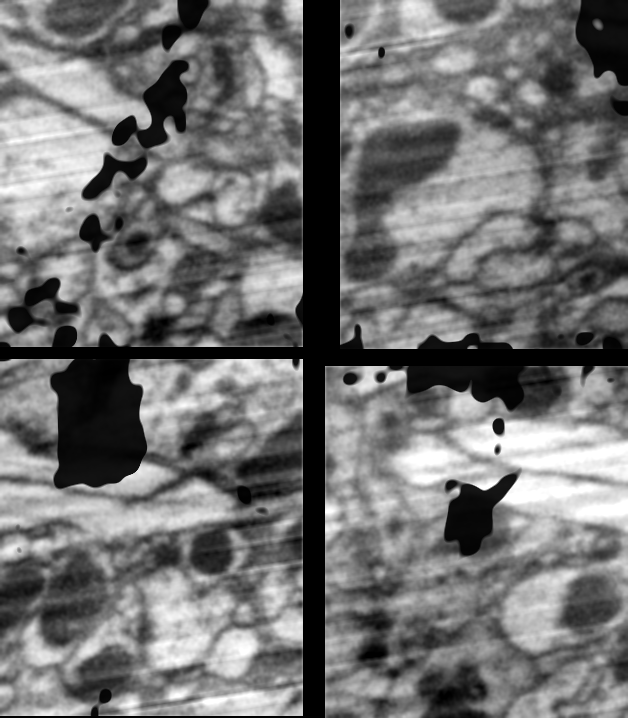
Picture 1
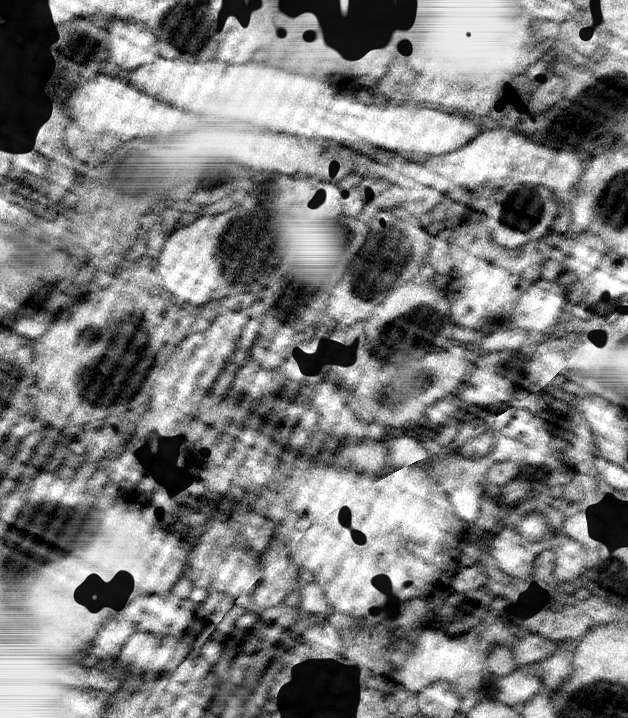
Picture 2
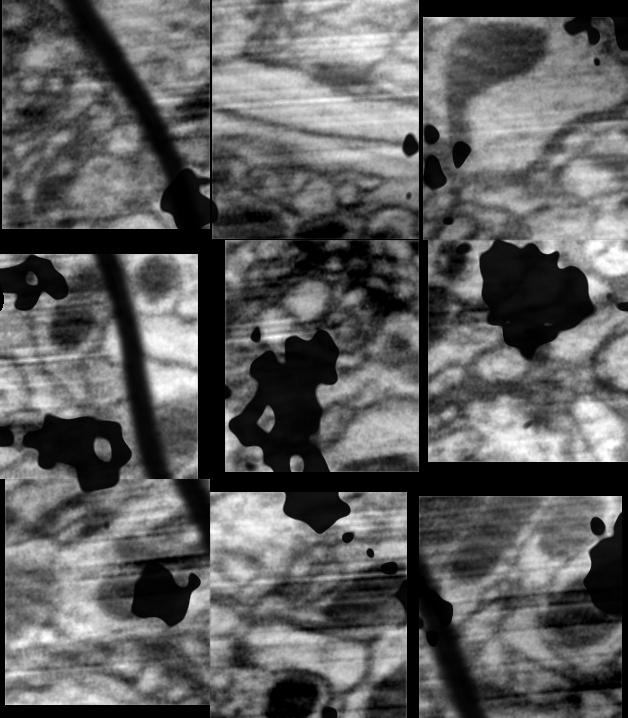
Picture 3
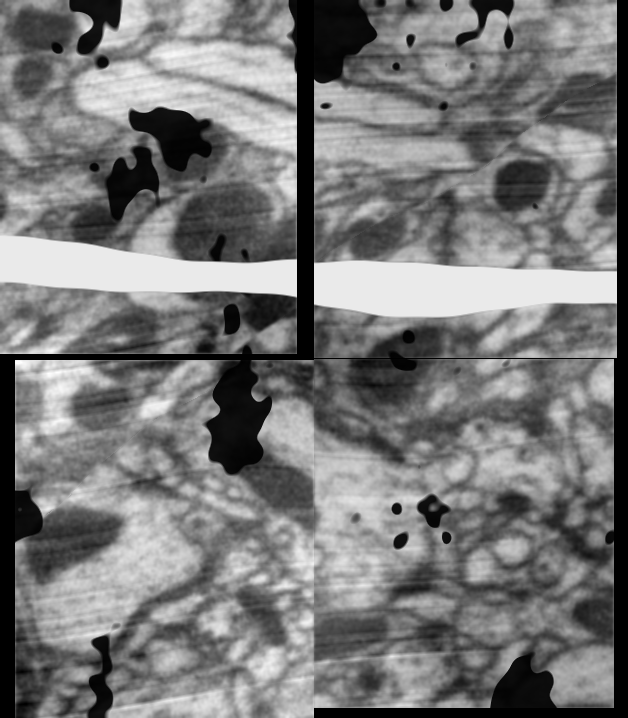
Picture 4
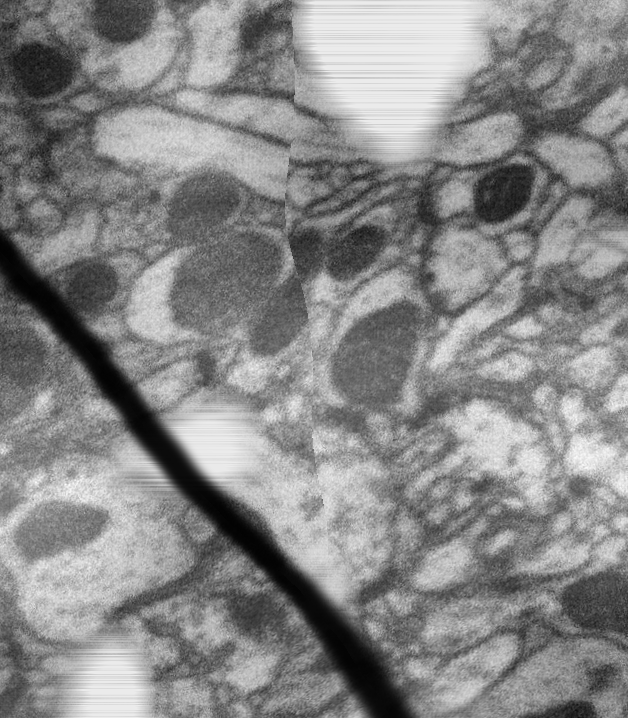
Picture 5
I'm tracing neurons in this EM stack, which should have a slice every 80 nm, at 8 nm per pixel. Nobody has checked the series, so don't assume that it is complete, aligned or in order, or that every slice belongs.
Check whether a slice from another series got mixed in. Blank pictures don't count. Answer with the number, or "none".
none

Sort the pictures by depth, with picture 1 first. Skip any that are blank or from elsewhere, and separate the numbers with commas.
1, 2, 3, 4, 5

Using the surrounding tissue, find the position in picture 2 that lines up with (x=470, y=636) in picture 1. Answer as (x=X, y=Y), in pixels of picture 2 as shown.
(x=135, y=281)

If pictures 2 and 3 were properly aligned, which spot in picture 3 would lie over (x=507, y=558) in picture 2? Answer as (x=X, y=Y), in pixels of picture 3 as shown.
(x=280, y=330)

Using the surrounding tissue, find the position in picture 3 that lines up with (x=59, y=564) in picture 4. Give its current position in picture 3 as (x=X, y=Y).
(x=473, y=80)

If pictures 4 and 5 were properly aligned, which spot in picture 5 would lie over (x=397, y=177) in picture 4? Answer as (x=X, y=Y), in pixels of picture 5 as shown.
(x=408, y=176)

